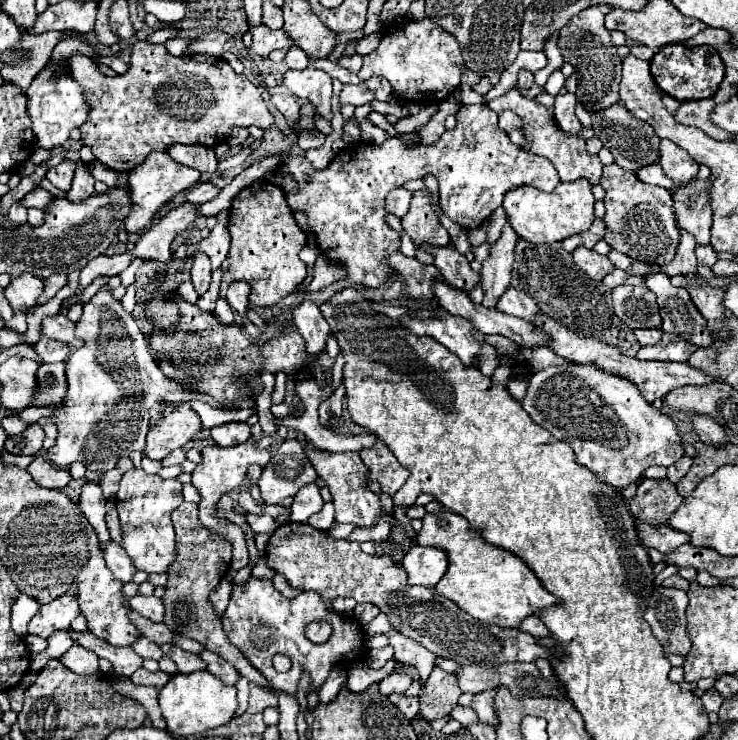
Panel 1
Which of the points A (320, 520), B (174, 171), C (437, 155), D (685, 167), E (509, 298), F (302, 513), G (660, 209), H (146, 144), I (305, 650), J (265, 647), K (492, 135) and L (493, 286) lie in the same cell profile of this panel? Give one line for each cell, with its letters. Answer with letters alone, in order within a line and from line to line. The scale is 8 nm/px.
A
B
C K
D
E
F
G
H
I J
L

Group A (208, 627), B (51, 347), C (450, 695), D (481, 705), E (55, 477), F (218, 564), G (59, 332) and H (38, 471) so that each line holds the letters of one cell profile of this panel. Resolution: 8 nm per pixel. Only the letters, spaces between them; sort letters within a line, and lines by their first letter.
A F
B
C
D
E H
G

